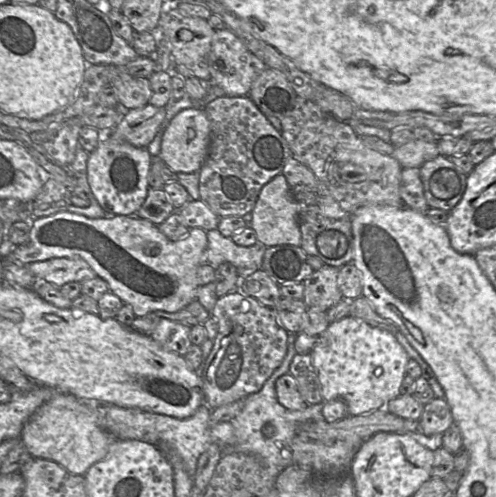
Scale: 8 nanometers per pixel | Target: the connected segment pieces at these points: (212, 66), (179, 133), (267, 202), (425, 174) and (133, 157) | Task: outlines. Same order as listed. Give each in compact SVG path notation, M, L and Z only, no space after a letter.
M216 30L208 54L208 67L211 74L210 84L221 87L226 96L241 97L249 95L256 77L268 68L263 61L248 50L244 42L231 30Z
M203 108L183 109L165 129L158 157L175 173L199 172L207 158L210 141L211 125Z
M283 174L275 176L263 186L256 204L251 212L249 226L254 229L259 243L267 248L279 245L301 245L298 204L293 197L290 186Z
M442 155L420 167L420 178L429 207L448 213L462 199L467 184L467 175Z
M109 132L103 133L96 149L89 153L87 181L90 190L107 216L133 216L145 201L149 185L148 175L153 157L146 148L115 139Z

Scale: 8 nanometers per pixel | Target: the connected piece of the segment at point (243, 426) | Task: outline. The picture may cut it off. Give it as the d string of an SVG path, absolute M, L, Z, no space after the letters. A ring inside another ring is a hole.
M288 333L287 353L281 365L267 379L261 390L250 394L243 400L241 412L231 420L235 431L234 443L226 447L221 447L221 457L230 453L244 453L258 457L265 463L268 473L274 478L286 467L293 464L291 442L298 433L298 428L308 422L325 420L322 415L323 403L308 405L303 410L288 410L277 400L275 383L279 377L289 373L291 362L297 354L295 340L296 334ZM266 424L271 424L275 428L275 434L272 437L266 437L262 432L262 428Z

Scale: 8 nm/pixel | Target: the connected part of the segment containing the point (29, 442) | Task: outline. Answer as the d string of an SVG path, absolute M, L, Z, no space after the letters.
M61 393L41 405L29 417L20 433L20 442L32 457L57 462L72 474L84 475L93 464L107 455L111 443L119 440L98 423L98 412L91 410L106 403Z

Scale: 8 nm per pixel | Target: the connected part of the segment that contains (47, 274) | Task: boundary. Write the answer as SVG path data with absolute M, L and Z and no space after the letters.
M52 258L23 264L36 277L61 287L68 282L81 282L98 277L90 265L81 258Z

